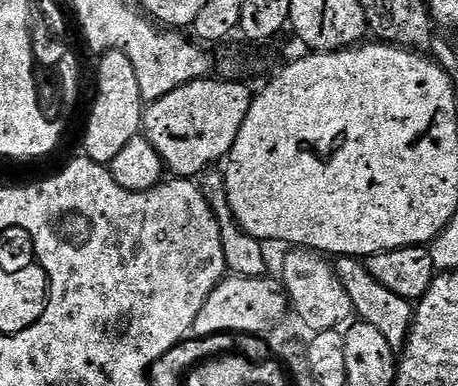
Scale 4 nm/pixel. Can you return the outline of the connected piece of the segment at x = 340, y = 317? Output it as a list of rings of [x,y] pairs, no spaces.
[[[294,249],[289,252],[291,255],[282,263],[282,275],[280,282],[288,296],[289,306],[298,314],[298,319],[306,327],[311,327],[311,332],[333,331],[351,322],[354,315],[352,297],[348,297],[348,289],[340,285],[335,264],[329,258],[323,257],[317,251],[309,249]]]

